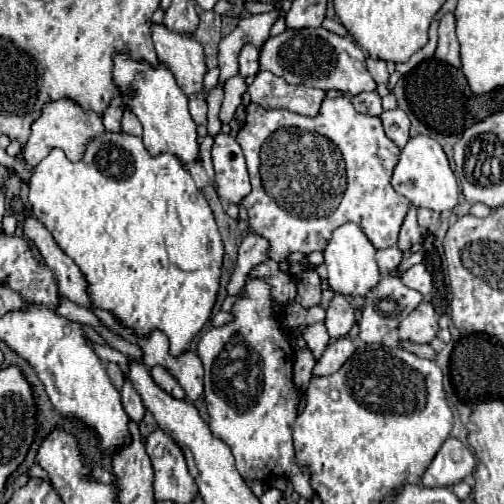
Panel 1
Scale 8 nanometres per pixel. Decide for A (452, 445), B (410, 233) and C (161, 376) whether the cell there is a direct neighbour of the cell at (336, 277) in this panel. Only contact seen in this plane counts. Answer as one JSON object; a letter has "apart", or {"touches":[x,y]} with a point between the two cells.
{"A":"apart","B":"apart","C":"apart"}

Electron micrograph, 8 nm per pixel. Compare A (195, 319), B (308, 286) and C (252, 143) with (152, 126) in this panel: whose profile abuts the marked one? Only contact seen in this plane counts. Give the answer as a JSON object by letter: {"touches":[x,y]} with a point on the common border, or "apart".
{"A":{"touches":[161,152]},"B":"apart","C":"apart"}

